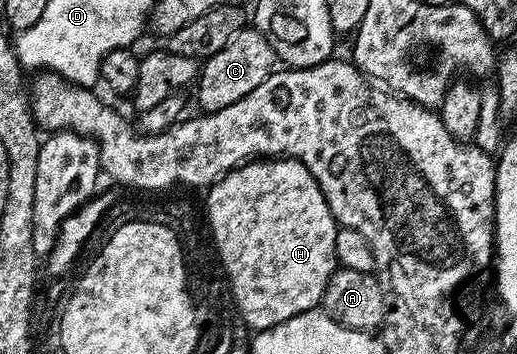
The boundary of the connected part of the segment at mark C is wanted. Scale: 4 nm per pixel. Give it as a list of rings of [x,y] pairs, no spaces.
[[[252,26],[240,28],[223,50],[200,65],[199,79],[195,84],[197,104],[201,107],[198,109],[202,113],[218,112],[223,106],[231,106],[231,102],[239,102],[239,98],[251,94],[251,90],[255,90],[255,86],[259,86],[259,82],[266,80],[274,70],[275,57],[269,37]]]

